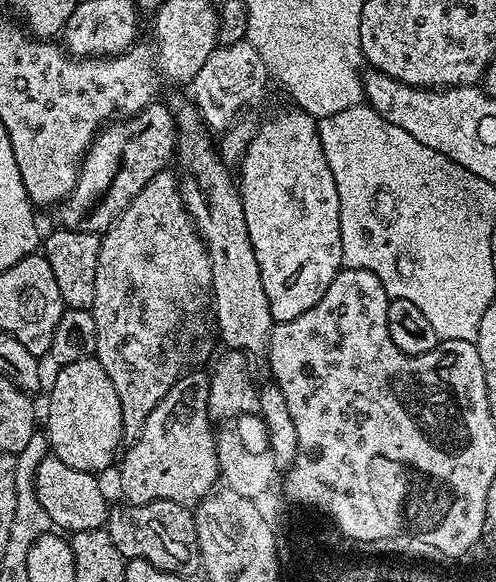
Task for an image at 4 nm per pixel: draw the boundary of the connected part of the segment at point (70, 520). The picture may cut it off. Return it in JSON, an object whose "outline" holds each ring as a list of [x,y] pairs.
{"outline":[[[48,454],[34,477],[36,478],[36,496],[40,498],[40,506],[44,506],[50,523],[55,529],[66,534],[73,534],[84,530],[96,530],[105,525],[111,505],[106,504],[106,496],[98,485],[99,477],[95,473],[72,470],[72,466],[67,466],[64,462],[60,462],[60,458]]]}

